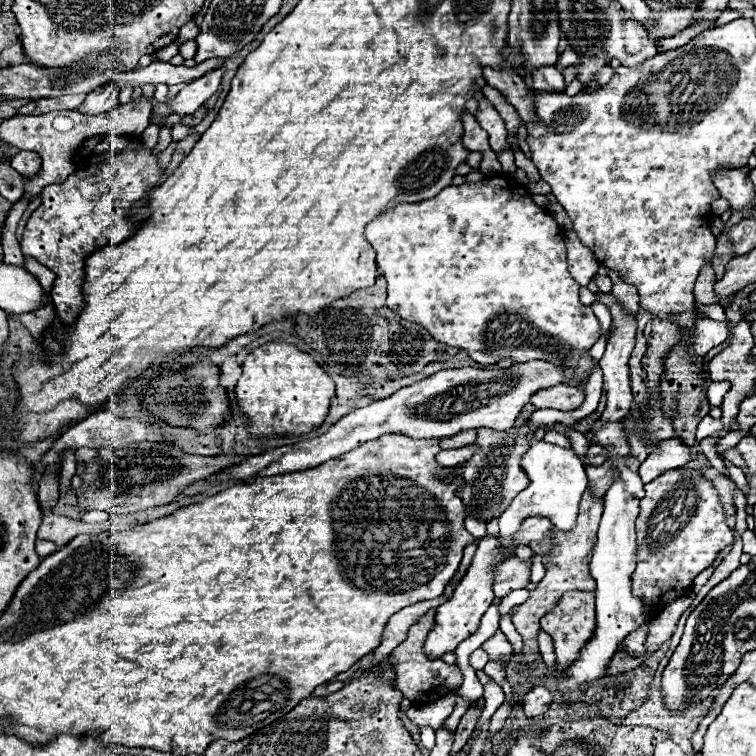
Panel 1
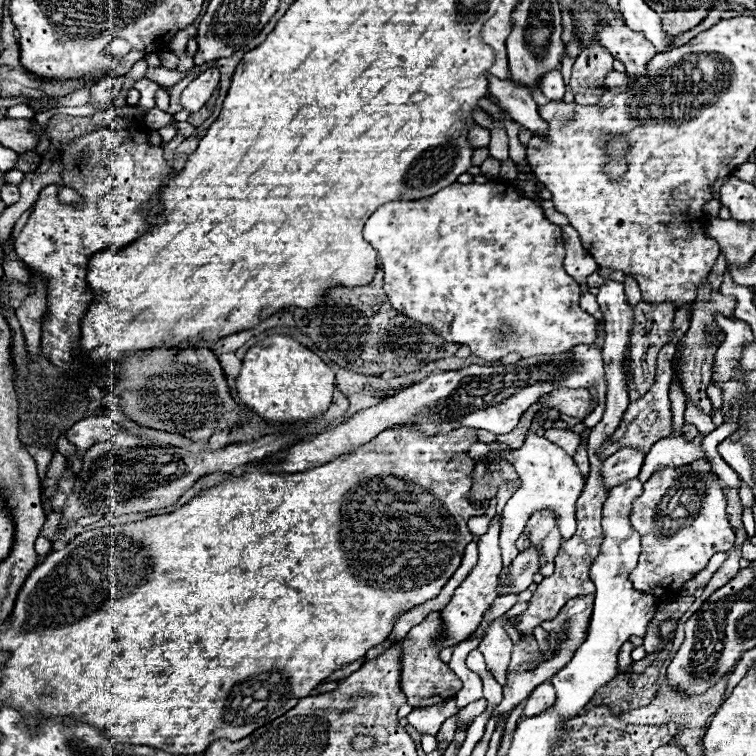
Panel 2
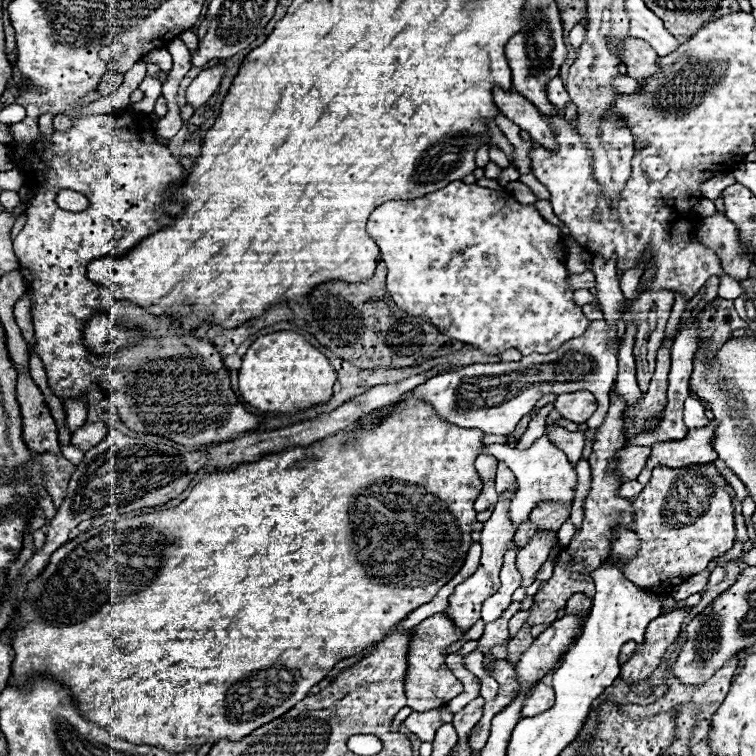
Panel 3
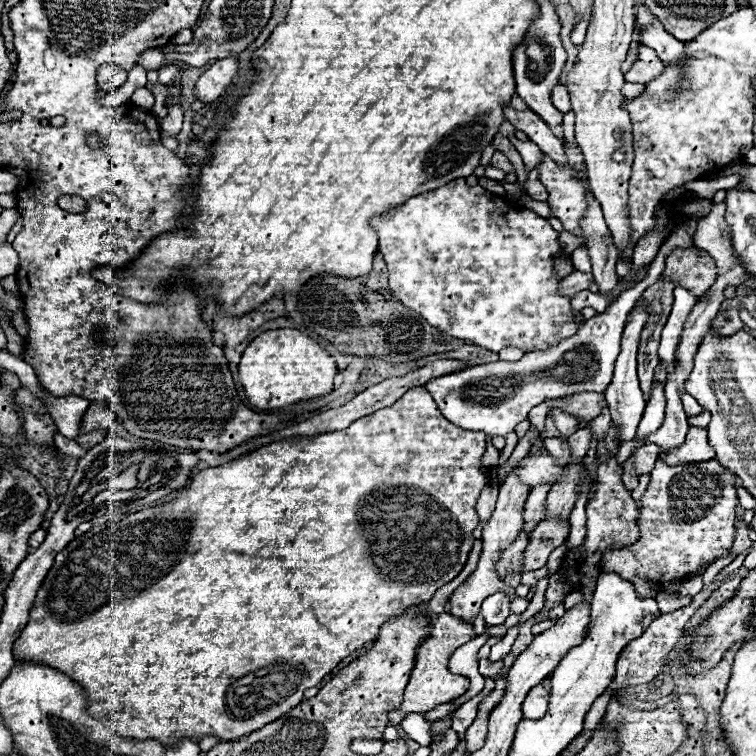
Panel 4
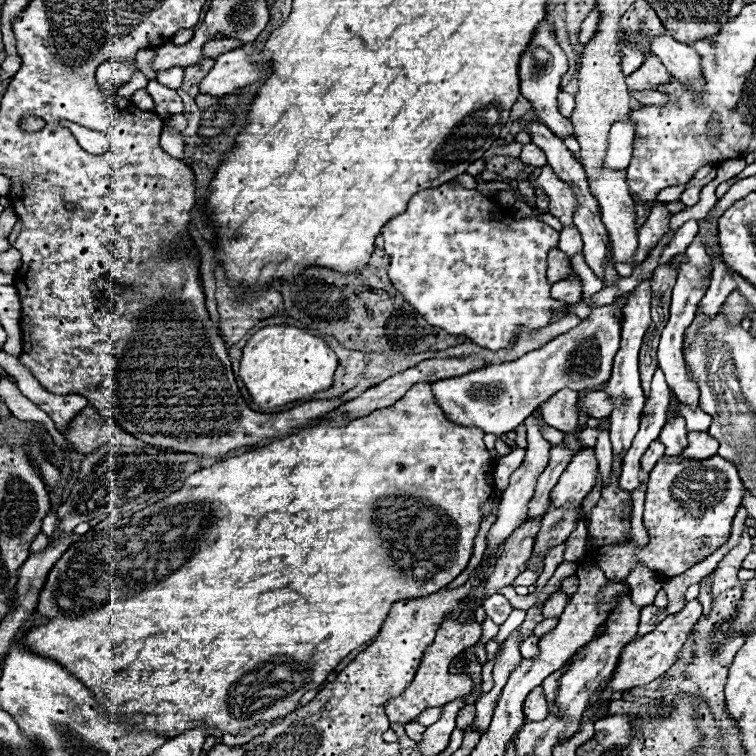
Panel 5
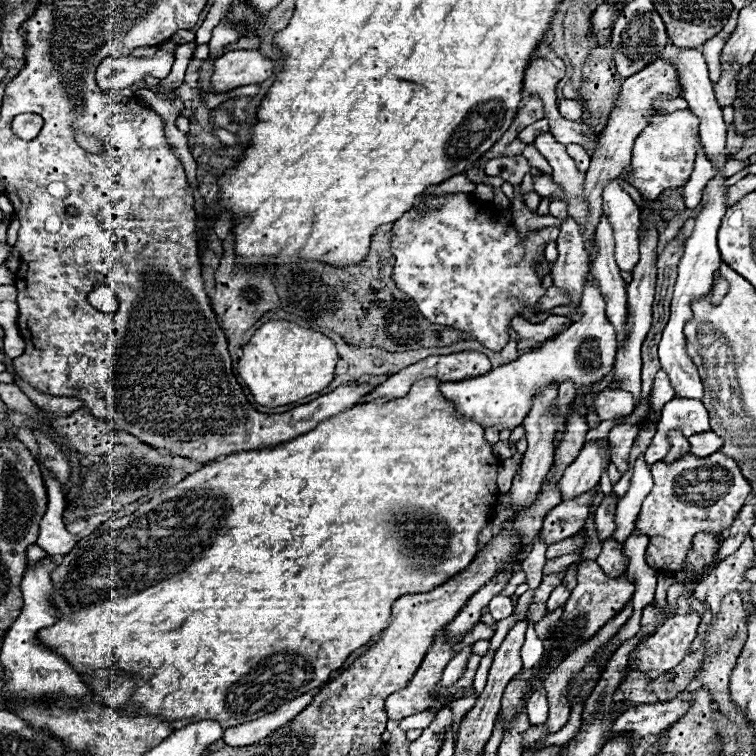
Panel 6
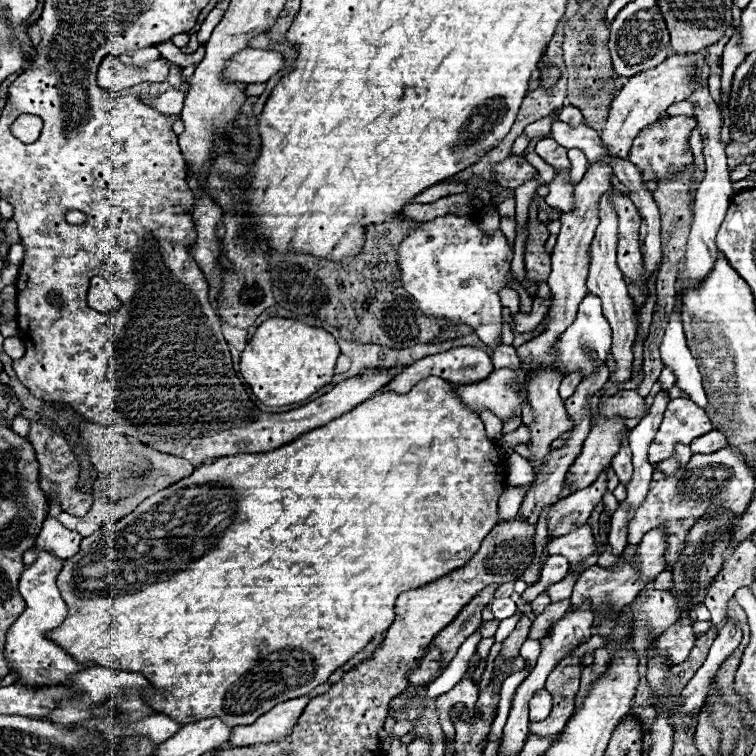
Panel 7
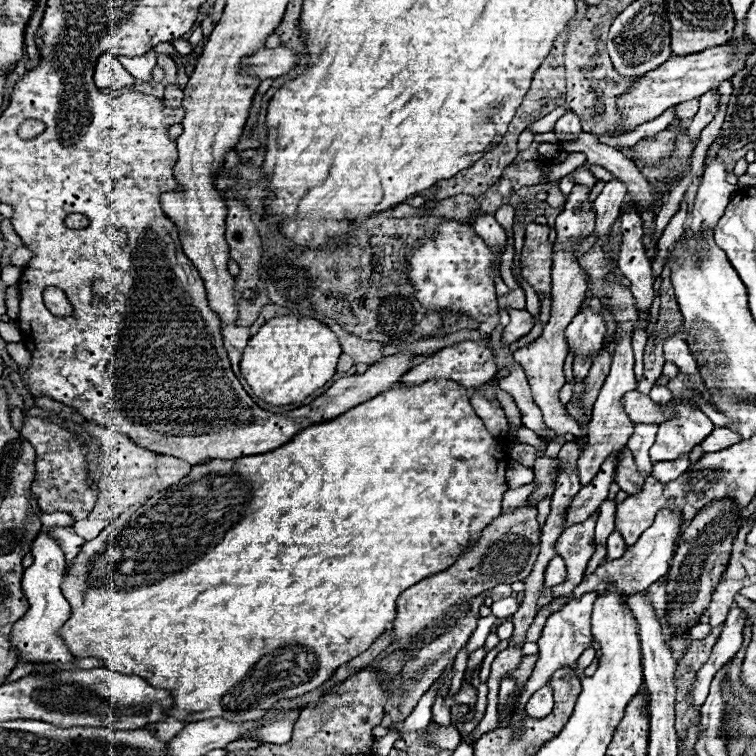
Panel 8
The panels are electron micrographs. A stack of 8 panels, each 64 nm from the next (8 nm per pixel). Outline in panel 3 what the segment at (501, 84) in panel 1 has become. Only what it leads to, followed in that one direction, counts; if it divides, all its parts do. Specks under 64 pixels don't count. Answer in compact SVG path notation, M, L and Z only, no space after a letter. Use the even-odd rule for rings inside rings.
M494 88L494 102L498 104L500 112L508 120L518 124L520 130L526 130L532 136L532 140L536 140L538 144L542 144L550 152L558 150L558 144L554 140L554 134L550 130L548 120L524 96L520 96L518 92L508 94L500 88Z

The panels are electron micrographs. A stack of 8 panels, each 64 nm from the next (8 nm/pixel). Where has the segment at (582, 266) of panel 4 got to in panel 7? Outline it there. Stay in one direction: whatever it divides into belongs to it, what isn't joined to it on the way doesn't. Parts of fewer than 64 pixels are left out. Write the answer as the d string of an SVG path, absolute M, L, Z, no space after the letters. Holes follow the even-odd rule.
M588 294L582 300L576 320L562 332L556 348L558 348L558 364L556 366L564 374L582 372L584 376L588 376L608 360L610 348L612 348L612 330L610 330L610 324L606 322L606 318L602 316L602 304L600 304L598 296ZM500 368L490 374L490 378L478 382L478 384L464 384L456 386L460 398L464 404L468 404L474 412L488 408L496 416L500 416L502 422L510 420L512 412L520 414L522 398L512 388L516 380L516 372L510 368Z

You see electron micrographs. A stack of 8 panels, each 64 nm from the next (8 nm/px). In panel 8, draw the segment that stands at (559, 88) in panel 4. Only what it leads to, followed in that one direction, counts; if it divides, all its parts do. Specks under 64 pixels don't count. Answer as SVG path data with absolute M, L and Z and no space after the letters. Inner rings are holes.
M568 110L566 116L562 116L558 122L556 122L556 128L554 128L556 134L580 134L582 132L582 126L580 126L580 120L578 116Z

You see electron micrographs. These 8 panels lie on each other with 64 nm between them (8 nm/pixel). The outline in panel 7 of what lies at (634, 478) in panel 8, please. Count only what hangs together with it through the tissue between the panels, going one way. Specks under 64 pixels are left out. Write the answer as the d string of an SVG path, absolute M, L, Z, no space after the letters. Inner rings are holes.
M626 434L626 438L622 440L622 448L620 448L620 452L612 458L612 470L616 472L616 476L618 476L618 480L620 480L620 484L624 484L624 486L628 486L630 482L630 478L632 478L632 452L630 452L630 446L628 446L628 434Z

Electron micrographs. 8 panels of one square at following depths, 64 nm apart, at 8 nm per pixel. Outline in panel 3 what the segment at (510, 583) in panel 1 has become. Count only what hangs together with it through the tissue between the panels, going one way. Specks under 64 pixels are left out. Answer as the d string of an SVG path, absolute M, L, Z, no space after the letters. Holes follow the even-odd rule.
M542 530L518 552L516 566L522 572L522 586L530 586L534 582L534 574L550 556L550 544L558 544L558 536L550 530Z

